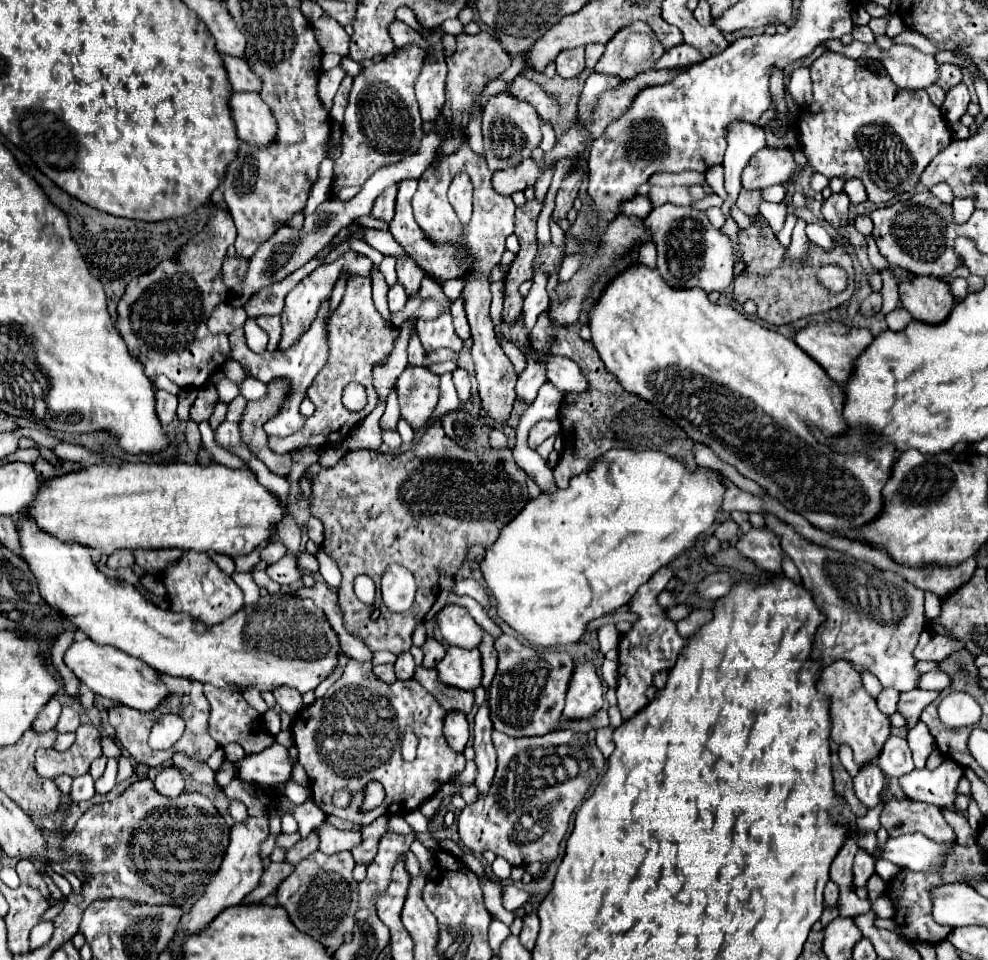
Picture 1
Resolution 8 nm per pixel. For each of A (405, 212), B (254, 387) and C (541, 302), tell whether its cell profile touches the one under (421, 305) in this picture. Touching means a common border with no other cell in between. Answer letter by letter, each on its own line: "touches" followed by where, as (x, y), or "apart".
A: touches (434, 280)
B: apart
C: apart

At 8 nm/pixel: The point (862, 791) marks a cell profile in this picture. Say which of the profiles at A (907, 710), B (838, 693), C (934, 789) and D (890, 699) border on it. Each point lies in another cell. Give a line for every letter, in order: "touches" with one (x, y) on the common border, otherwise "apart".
A: apart
B: touches (867, 764)
C: apart
D: apart

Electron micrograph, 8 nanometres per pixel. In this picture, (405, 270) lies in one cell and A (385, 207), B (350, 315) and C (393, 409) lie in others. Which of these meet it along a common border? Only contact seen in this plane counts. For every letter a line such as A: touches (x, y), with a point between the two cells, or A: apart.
A: apart
B: apart
C: apart

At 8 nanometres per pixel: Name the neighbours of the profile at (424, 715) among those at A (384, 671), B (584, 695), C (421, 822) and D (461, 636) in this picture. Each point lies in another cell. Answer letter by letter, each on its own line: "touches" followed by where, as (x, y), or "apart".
A: touches (381, 679)
B: apart
C: touches (411, 811)
D: apart

